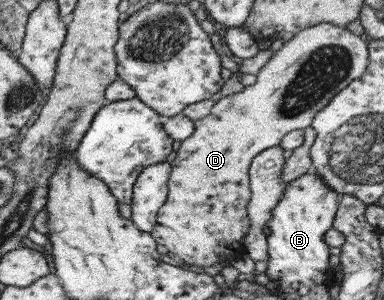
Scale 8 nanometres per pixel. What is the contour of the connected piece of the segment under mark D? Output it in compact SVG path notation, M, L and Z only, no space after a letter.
M324 22L308 26L305 30L297 32L291 39L283 43L276 52L271 55L271 58L259 69L256 74L256 81L249 86L244 87L239 92L234 92L227 96L221 97L214 104L207 116L200 118L199 121L192 121L193 132L184 140L180 141L179 148L176 150L176 156L170 163L170 173L166 185L168 193L163 204L159 207L155 217L155 226L150 230L150 235L157 245L164 246L168 252L173 253L187 265L195 265L198 267L211 266L215 262L229 261L245 255L243 251L243 237L250 229L250 222L246 215L246 204L250 199L250 190L248 187L248 166L250 160L262 150L277 147L278 142L284 134L291 130L304 130L310 126L313 115L317 114L327 102L335 96L343 87L347 86L348 82L355 78L359 78L363 71L367 68L368 63L368 48L365 44L365 39L361 36L351 34L345 27L338 27L334 24Z

